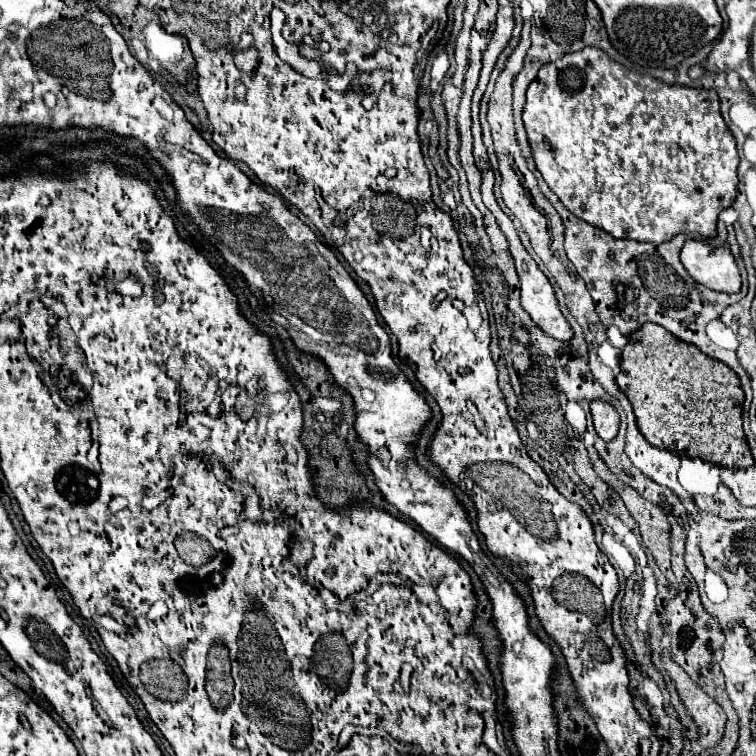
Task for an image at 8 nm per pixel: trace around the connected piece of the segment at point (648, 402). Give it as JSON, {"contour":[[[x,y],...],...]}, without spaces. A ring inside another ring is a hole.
{"contour":[[[644,323],[628,337],[616,383],[632,403],[640,433],[654,447],[700,457],[720,467],[750,467],[754,463],[742,431],[744,393],[736,373],[706,357],[698,347],[672,337],[664,327]]]}

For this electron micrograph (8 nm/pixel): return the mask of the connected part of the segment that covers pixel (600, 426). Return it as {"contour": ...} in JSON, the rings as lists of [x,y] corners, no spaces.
{"contour":[[[592,401],[590,409],[592,409],[592,419],[594,419],[596,433],[604,441],[614,439],[616,433],[618,433],[618,425],[620,425],[616,409],[610,403],[606,403],[606,401]]]}

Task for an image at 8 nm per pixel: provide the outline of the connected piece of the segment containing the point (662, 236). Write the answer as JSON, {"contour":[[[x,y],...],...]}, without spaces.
{"contour":[[[584,47],[582,51],[568,53],[562,59],[546,63],[538,71],[536,79],[528,85],[522,121],[524,121],[524,129],[528,133],[532,159],[536,163],[536,169],[542,173],[548,187],[558,195],[562,205],[570,213],[574,213],[576,217],[580,217],[580,219],[588,221],[590,225],[610,233],[616,239],[664,243],[664,241],[670,241],[672,237],[676,237],[678,233],[686,233],[686,235],[688,233],[698,233],[698,235],[708,239],[708,237],[716,235],[718,213],[722,209],[728,209],[736,199],[736,189],[738,189],[736,139],[732,137],[732,133],[728,131],[728,127],[726,127],[726,123],[720,115],[716,91],[692,89],[692,87],[682,87],[682,85],[666,85],[660,79],[654,79],[650,75],[640,75],[636,71],[630,71],[630,69],[622,67],[620,63],[612,61],[602,49]]]}

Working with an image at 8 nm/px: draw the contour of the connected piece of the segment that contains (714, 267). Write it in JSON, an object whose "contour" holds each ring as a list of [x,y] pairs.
{"contour":[[[688,237],[680,251],[680,261],[700,285],[718,293],[740,291],[740,271],[726,245],[712,249],[708,243]]]}

